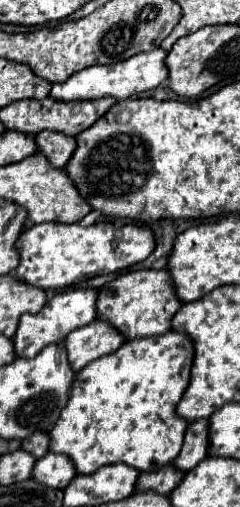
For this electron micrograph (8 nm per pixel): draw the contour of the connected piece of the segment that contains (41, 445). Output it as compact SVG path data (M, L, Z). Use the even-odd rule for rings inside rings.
M37 432L29 438L25 438L25 442L21 442L21 450L33 454L35 458L41 458L47 454L47 446L49 446L49 436L45 432Z

